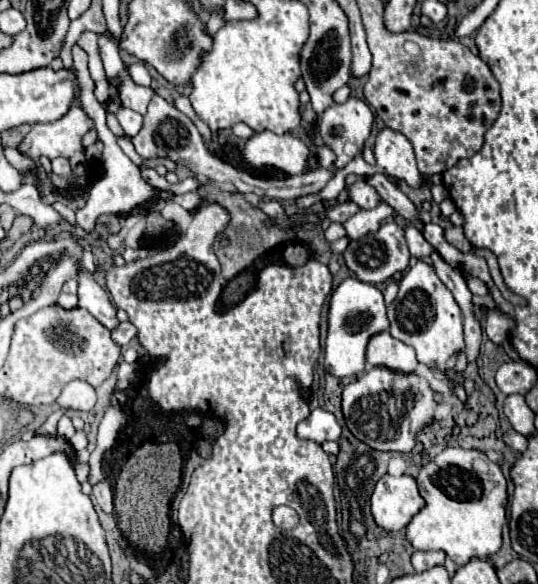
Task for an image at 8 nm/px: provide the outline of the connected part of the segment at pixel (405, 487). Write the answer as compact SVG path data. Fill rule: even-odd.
M383 475L371 495L371 513L375 523L391 533L399 533L423 509L417 481L411 475Z

